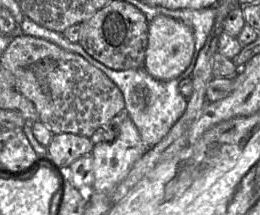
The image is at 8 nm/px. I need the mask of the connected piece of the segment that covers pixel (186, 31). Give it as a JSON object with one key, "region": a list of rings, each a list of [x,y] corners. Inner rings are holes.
{"region":[[[168,16],[148,22],[148,45],[144,68],[158,81],[180,76],[190,65],[195,51],[193,33],[186,24]]]}

